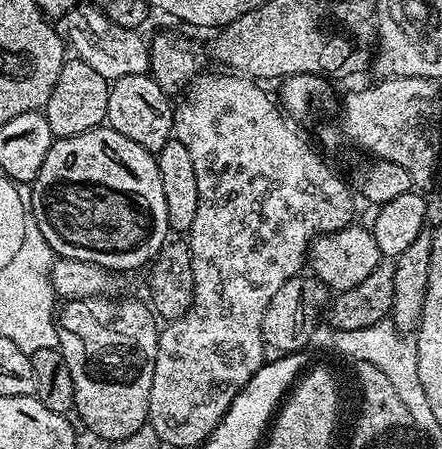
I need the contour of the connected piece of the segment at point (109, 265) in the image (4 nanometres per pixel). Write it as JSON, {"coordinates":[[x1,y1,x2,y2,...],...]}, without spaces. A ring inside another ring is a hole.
{"coordinates":[[108,125,92,127,91,130,78,135,54,138,51,149,43,161,43,169,39,169,37,180,31,184,31,191,33,191,33,203,31,199,33,220,37,222,39,233,43,233,43,237,50,249,53,250,54,256,62,259,91,261,113,273,116,271,133,271,136,267,142,266,141,268,144,268,171,235,171,228,167,221,167,201,163,201,163,181,159,181,159,165,156,154,143,149,143,145,135,145,135,141,131,141,131,137,123,137,123,133,119,133,114,127]]}

